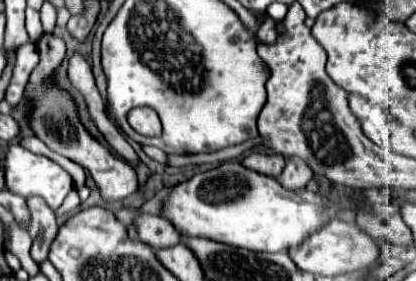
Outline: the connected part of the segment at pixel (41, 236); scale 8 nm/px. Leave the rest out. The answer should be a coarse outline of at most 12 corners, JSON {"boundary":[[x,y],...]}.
{"boundary":[[38,196],[26,200],[32,216],[32,258],[48,258],[58,232],[54,210]]}

